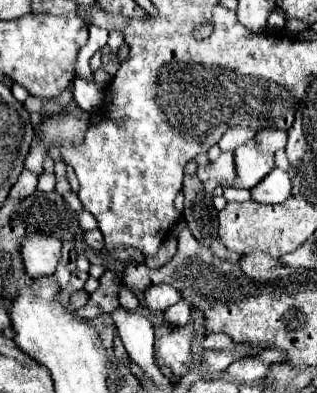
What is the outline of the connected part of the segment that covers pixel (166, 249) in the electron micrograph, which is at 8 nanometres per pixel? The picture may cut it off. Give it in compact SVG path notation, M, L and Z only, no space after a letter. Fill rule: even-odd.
M169 237L163 241L163 245L159 247L159 251L151 257L145 257L145 263L149 267L163 267L173 255L177 253L177 239L175 237Z

